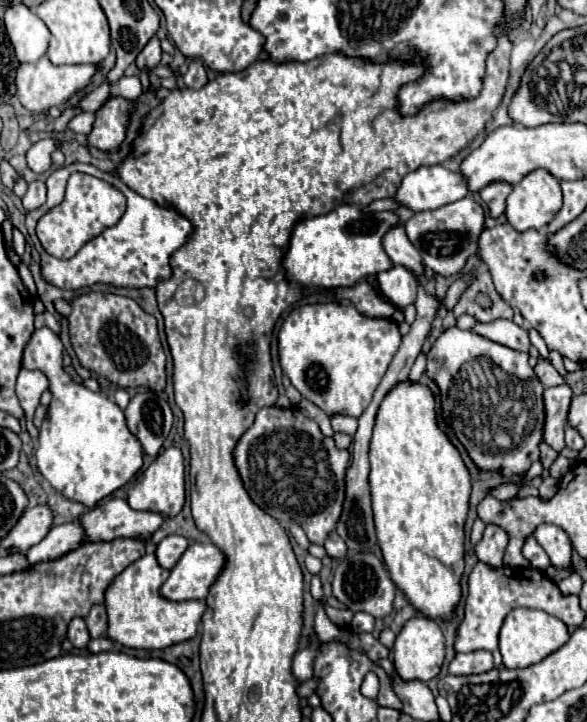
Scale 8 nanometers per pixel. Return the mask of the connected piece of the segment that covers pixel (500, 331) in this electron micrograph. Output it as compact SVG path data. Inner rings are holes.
M494 320L494 322L488 322L488 324L476 324L472 328L472 332L492 340L492 342L498 342L498 344L504 344L512 350L520 350L520 352L528 352L530 350L530 340L528 340L528 332L520 326L516 326L512 320Z

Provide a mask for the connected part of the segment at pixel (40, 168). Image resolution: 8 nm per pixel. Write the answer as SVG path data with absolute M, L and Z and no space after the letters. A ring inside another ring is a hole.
M40 140L36 142L28 152L26 152L26 162L28 162L28 168L36 174L44 174L50 170L52 166L52 160L50 160L50 154L52 150L56 148L54 140Z

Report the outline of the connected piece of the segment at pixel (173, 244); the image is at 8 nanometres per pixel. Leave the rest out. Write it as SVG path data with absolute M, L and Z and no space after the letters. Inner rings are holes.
M76 162L70 166L58 168L46 178L46 186L48 186L48 200L34 212L26 214L26 228L34 242L34 248L40 252L40 272L48 284L62 288L62 290L80 290L80 288L86 288L92 284L110 284L116 288L156 288L158 282L168 280L172 276L170 256L172 256L172 252L180 250L192 236L192 222L184 214L176 212L174 208L160 206L154 200L148 200L148 198L136 194L118 176L102 172L92 164ZM72 172L88 172L96 178L104 178L108 184L116 186L126 196L128 208L126 208L126 214L118 220L118 224L114 224L112 228L106 228L100 236L88 240L76 252L76 256L72 256L70 260L58 260L42 248L42 244L36 236L36 224L50 208L54 208L56 204L62 202Z

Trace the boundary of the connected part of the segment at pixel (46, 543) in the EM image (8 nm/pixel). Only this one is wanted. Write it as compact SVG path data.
M76 522L56 526L56 528L52 528L48 532L48 536L40 544L36 544L36 546L26 550L28 562L30 564L38 564L38 562L56 560L56 558L68 554L70 550L78 548L82 538L84 538L84 530Z

